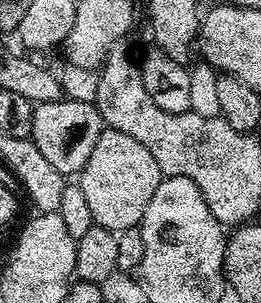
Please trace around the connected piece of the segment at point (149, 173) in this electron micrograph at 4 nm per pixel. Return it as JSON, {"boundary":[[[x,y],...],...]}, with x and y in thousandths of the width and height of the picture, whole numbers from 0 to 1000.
{"boundary":[[[398,419],[372,482],[356,482],[356,508],[341,508],[341,535],[299,571],[295,601],[326,627],[326,667],[368,743],[452,772],[529,743],[556,680],[571,680],[571,653],[586,653],[586,627],[602,627],[625,584],[602,521],[540,469],[494,455],[494,442],[464,442],[464,429]]]}

